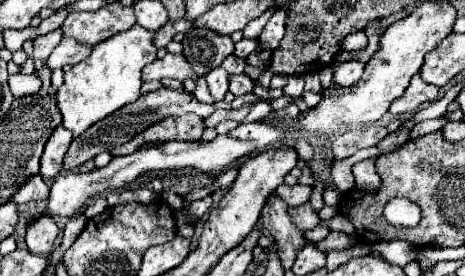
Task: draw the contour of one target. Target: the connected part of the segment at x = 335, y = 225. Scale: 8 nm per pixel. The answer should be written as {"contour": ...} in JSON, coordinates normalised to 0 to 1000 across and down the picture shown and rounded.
{"contour":[[[720,783],[708,801],[703,822],[710,837],[729,837],[742,841],[742,848],[759,848],[759,819],[755,819],[755,804],[746,804],[746,790],[738,790],[738,783]]]}

